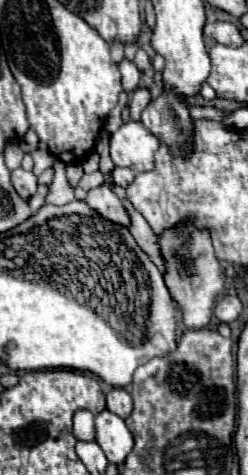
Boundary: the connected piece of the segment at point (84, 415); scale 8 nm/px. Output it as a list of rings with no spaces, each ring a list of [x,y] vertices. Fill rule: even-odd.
[[[90,410],[74,414],[74,436],[78,440],[94,440],[94,414]]]

